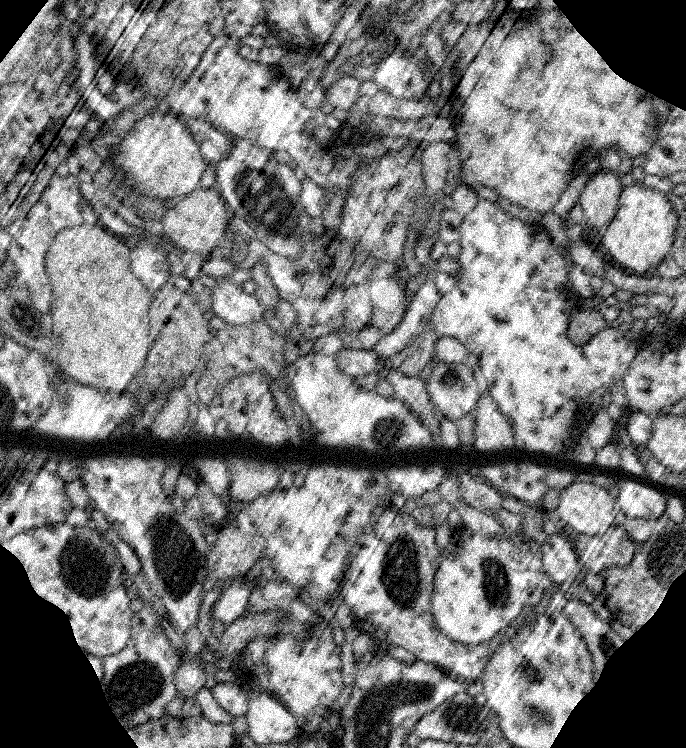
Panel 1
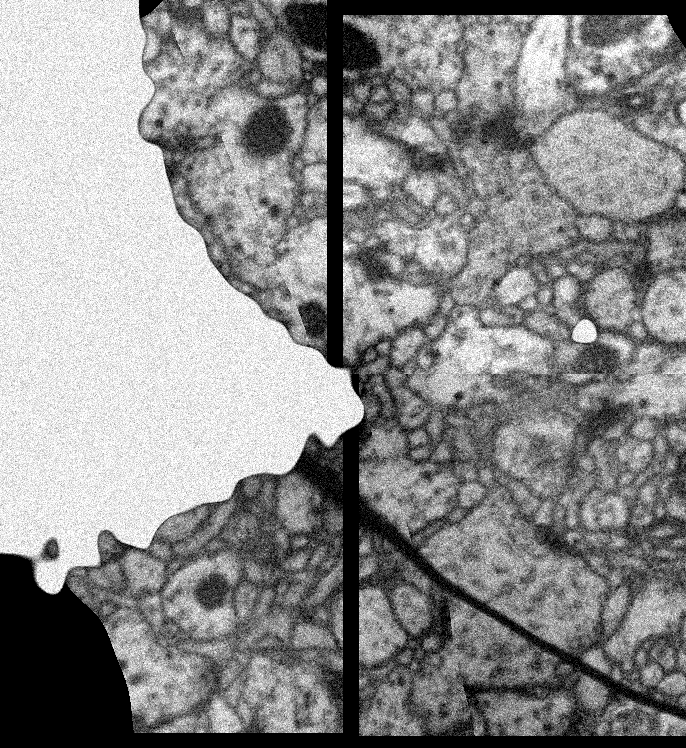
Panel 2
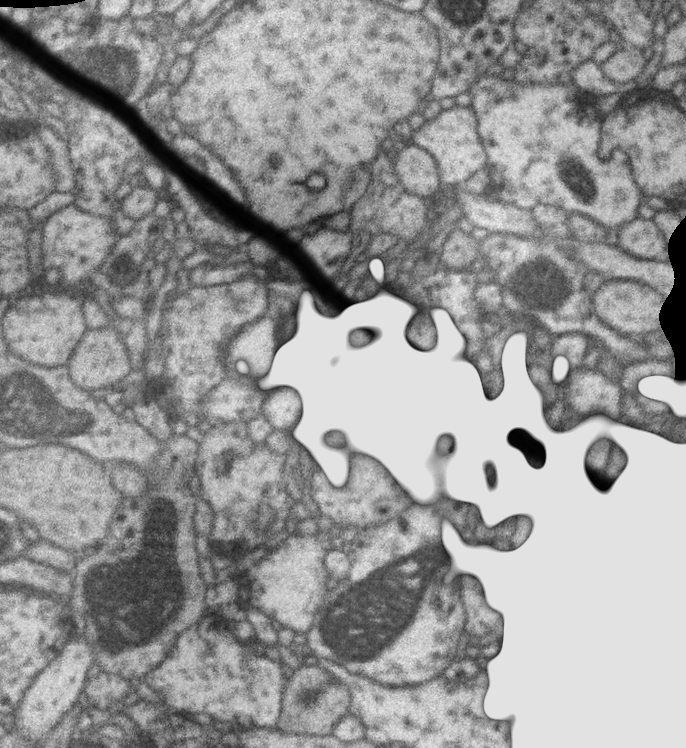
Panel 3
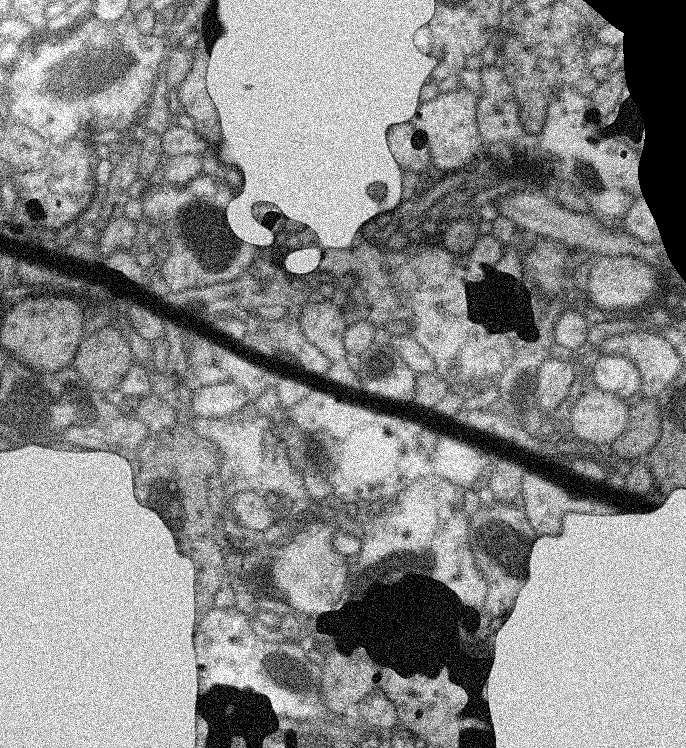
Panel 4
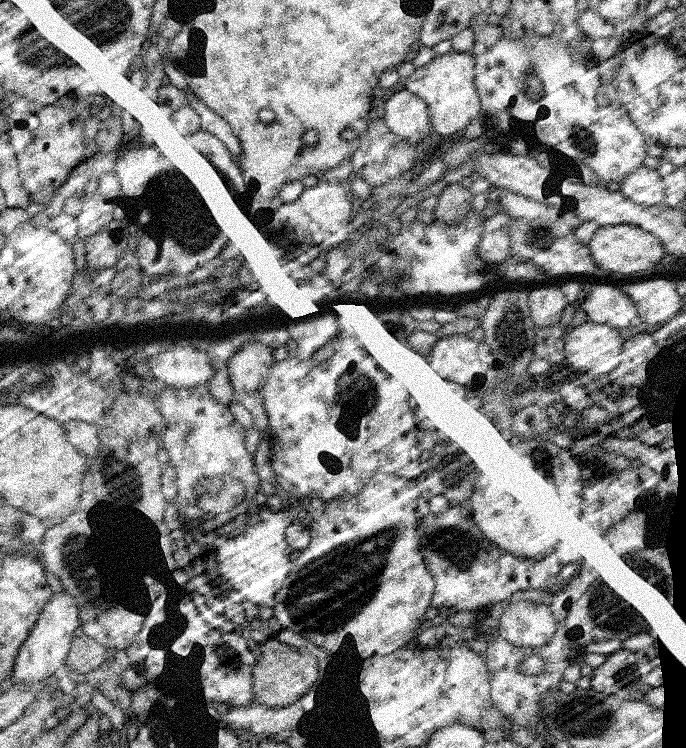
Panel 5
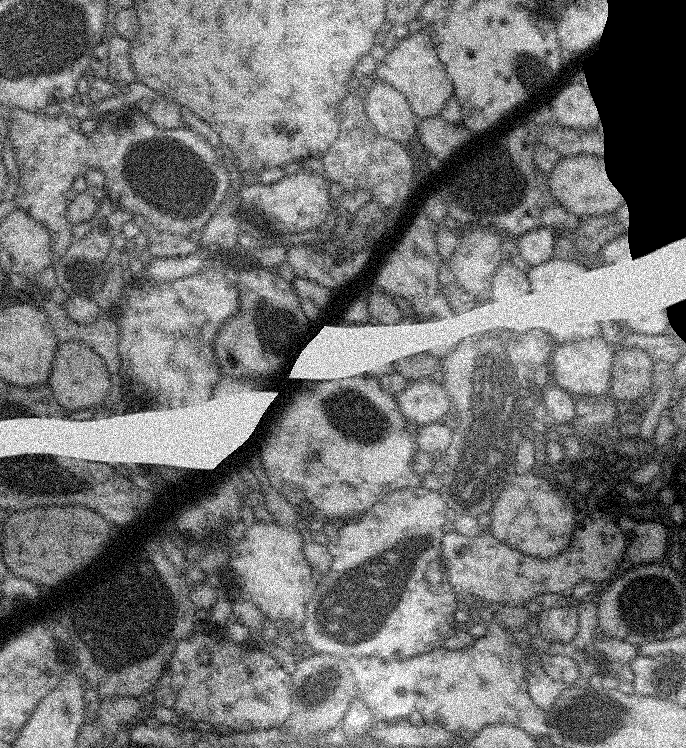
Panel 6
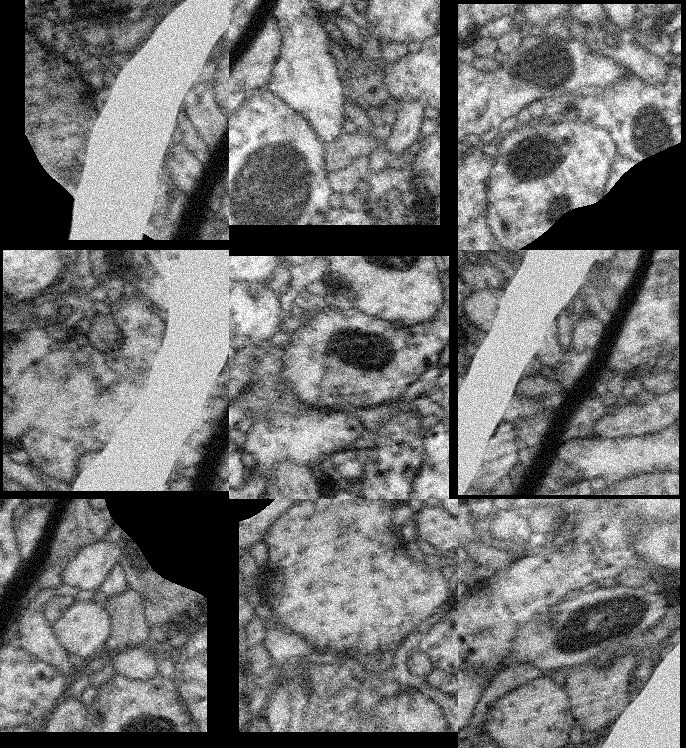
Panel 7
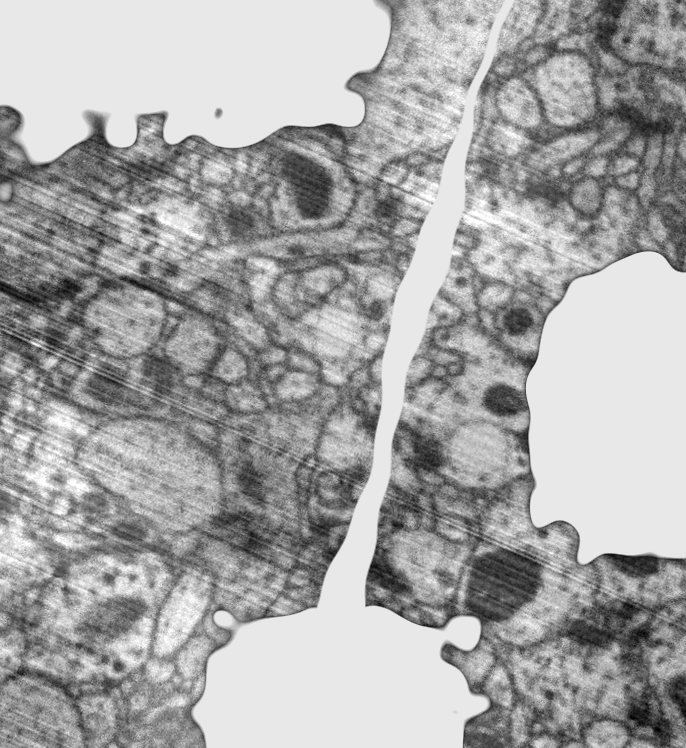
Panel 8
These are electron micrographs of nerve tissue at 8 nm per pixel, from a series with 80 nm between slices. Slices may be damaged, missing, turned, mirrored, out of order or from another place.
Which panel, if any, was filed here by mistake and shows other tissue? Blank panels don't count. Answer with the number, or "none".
none

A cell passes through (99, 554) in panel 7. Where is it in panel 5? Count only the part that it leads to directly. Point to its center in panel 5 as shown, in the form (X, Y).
(604, 303)

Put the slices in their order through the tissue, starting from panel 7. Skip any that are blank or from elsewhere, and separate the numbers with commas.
7, 1, 2, 8, 4, 5, 3, 6

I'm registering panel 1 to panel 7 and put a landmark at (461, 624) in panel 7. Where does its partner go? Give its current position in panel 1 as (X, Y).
(240, 69)

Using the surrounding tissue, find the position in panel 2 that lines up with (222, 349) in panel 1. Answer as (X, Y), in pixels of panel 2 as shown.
(500, 247)

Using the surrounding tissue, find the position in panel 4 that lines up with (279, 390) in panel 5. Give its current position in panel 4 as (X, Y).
(326, 406)

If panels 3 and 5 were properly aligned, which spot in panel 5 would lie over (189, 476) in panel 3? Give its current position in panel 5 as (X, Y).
(153, 444)

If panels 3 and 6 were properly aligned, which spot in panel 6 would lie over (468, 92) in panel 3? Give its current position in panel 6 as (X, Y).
(422, 18)

